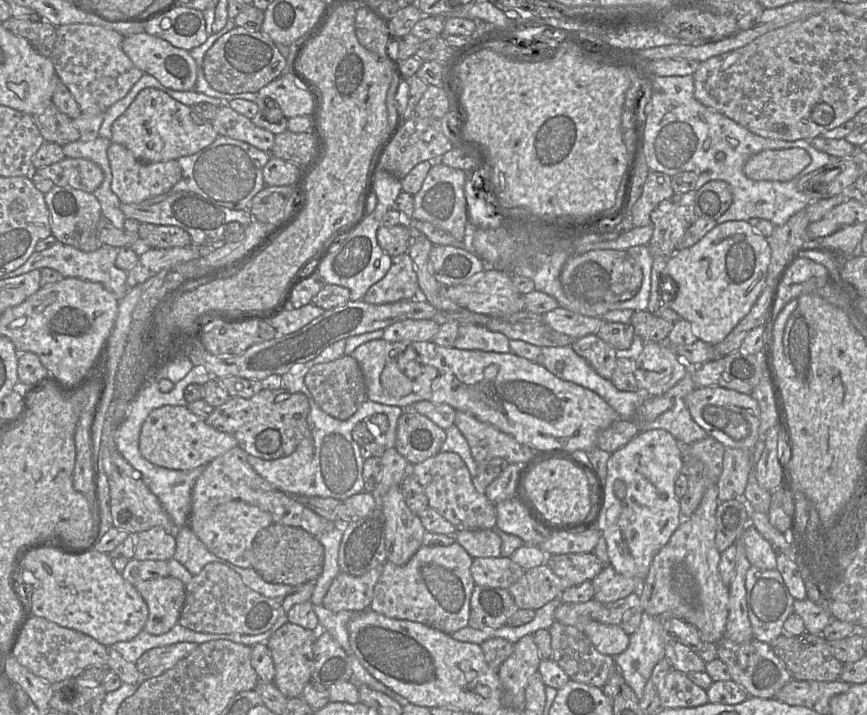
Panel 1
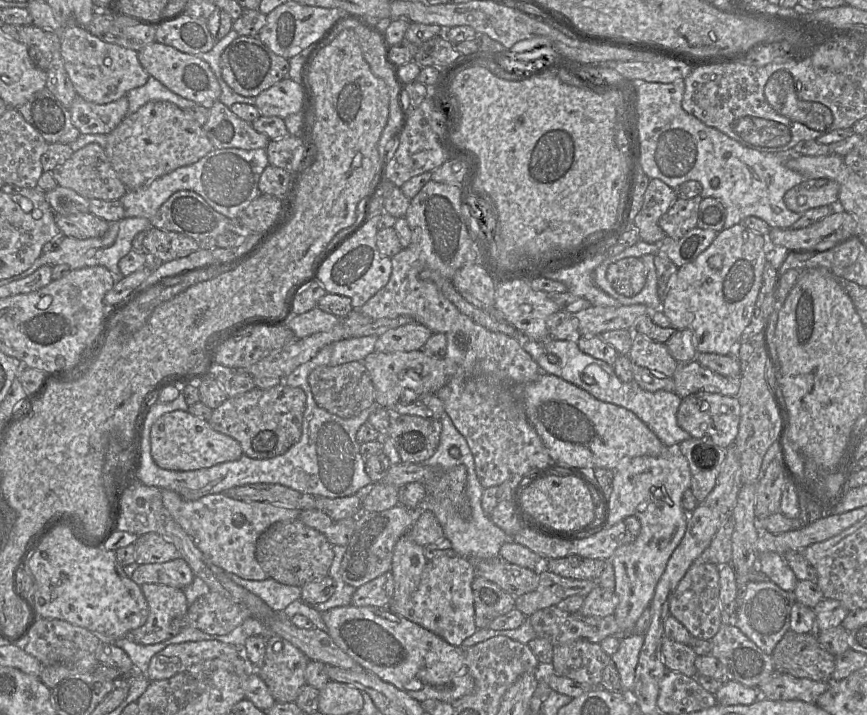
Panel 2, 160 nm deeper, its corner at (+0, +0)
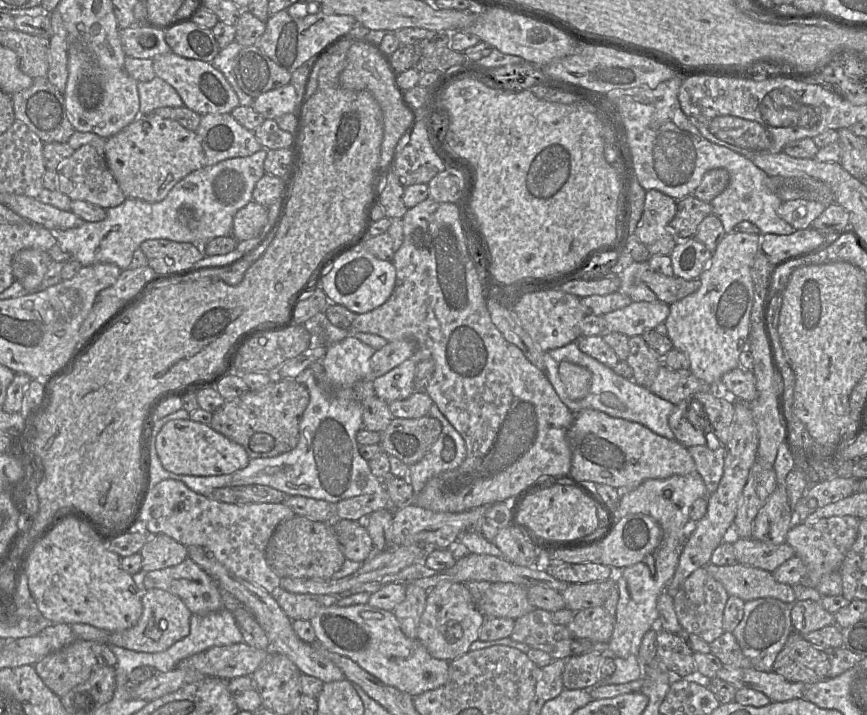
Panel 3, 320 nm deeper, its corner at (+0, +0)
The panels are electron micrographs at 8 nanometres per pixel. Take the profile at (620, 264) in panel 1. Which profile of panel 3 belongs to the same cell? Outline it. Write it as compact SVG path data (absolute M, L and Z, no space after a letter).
M648 269L641 275L645 283L660 302L671 305L696 292L701 286L699 279L685 280L676 276L668 277Z

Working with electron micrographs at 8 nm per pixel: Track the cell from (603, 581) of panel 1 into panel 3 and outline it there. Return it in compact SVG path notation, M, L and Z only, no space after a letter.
M603 606L576 611L567 625L576 637L588 639L594 643L609 642L613 626L614 617Z

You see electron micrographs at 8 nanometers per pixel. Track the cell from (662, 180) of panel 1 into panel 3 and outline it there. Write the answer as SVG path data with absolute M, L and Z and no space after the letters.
M646 191L643 213L634 236L645 245L650 255L670 255L676 237L669 223L676 214L677 201L660 191Z

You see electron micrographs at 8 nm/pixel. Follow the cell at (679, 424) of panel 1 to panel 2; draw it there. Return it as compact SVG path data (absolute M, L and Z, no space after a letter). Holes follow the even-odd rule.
M549 338L543 342L545 349L536 361L543 373L555 375L571 384L587 391L596 399L612 403L633 412L668 448L676 448L682 441L691 439L691 435L677 423L677 411L682 401L675 392L659 390L649 392L643 390L634 380L622 382L613 370L613 366L583 353L576 343L576 339L556 340ZM548 354L558 357L557 364L548 361Z

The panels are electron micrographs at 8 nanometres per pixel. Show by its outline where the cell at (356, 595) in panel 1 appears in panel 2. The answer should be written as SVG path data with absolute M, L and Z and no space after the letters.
M391 571L356 588L351 605L357 607L373 606L388 608L394 595L394 578Z

